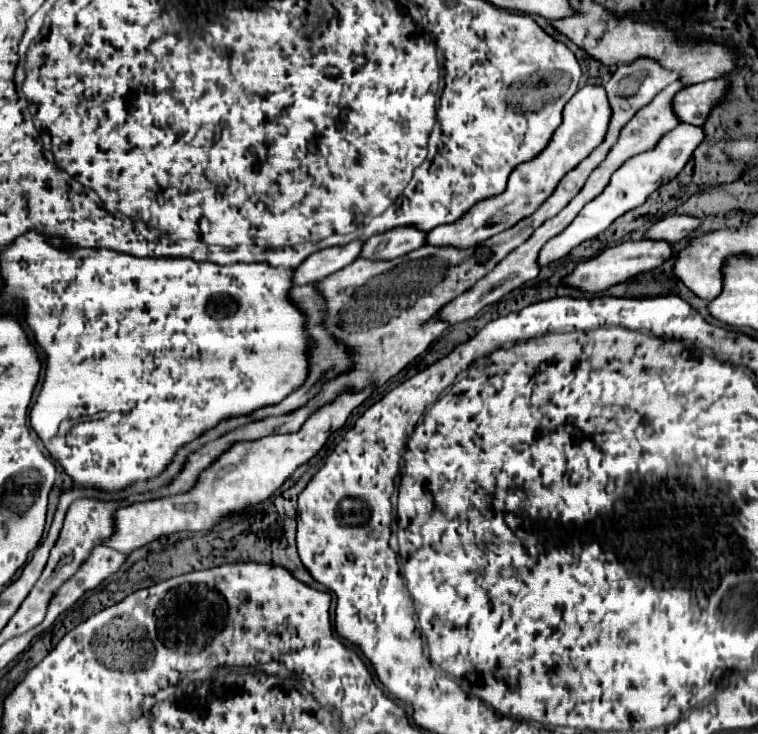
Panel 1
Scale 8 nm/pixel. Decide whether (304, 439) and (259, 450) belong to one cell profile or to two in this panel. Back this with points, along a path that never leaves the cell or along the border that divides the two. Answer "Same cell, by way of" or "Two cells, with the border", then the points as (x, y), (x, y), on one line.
Same cell, by way of (279, 451), (263, 455)

